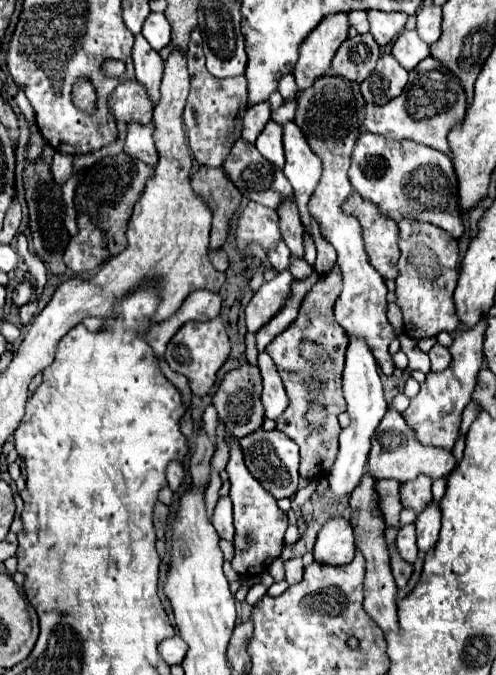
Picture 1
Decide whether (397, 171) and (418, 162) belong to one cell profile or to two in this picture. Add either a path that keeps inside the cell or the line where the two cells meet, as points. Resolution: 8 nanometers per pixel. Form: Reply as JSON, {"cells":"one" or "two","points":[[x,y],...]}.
{"cells":"one","points":[[407,163]]}

